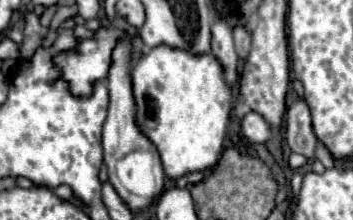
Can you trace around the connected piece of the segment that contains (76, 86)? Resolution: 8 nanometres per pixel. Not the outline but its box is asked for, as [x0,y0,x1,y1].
[55,29,123,95]

